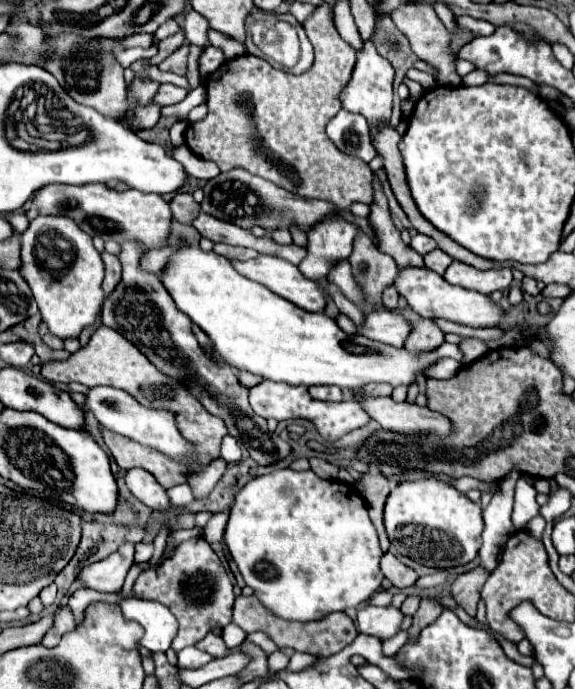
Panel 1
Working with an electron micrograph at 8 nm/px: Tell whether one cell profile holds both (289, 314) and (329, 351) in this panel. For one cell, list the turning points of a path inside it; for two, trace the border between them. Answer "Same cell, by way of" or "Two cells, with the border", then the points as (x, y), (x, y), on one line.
Same cell, by way of (304, 328), (318, 337)

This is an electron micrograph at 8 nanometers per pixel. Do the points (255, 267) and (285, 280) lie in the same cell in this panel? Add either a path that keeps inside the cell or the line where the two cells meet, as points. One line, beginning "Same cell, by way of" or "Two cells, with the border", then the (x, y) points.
Same cell, by way of (270, 274)

